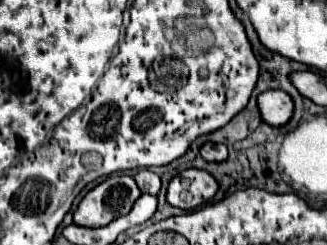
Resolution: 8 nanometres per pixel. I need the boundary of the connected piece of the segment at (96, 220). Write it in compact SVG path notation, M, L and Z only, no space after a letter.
M113 175L93 187L73 213L73 223L81 227L105 227L117 217L131 211L141 195L137 183L129 175Z

